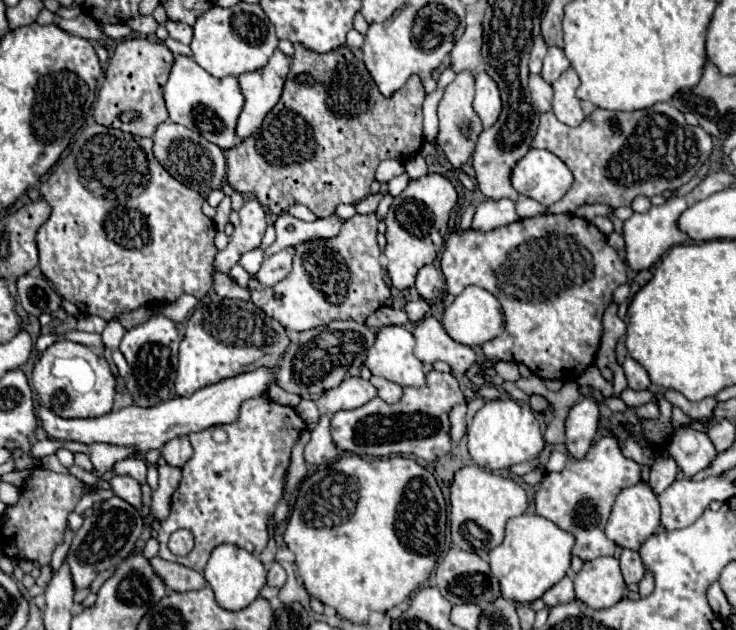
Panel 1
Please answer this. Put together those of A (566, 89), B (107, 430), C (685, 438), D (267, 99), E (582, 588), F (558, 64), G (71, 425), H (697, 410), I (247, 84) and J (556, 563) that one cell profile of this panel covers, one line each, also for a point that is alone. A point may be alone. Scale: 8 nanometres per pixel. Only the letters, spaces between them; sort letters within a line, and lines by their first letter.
A
B G
C
D I
E
F
H
J

